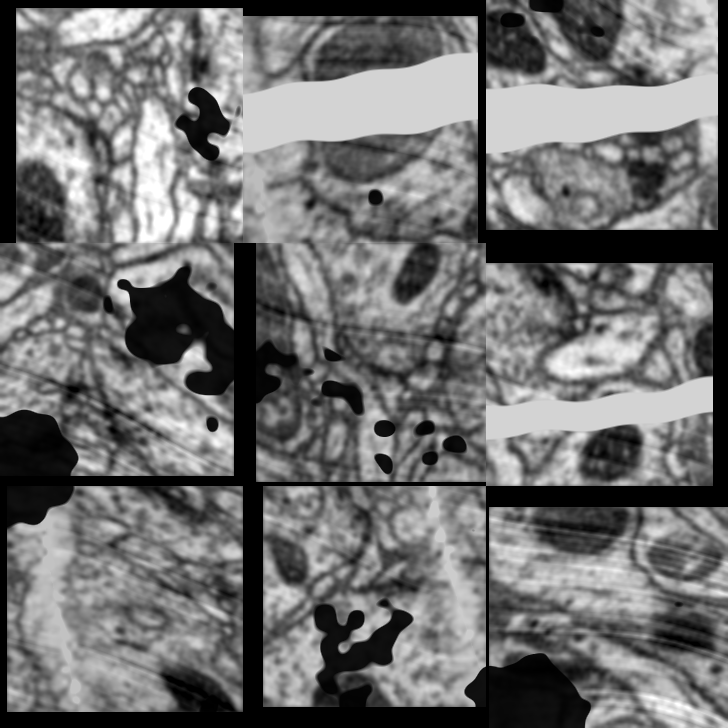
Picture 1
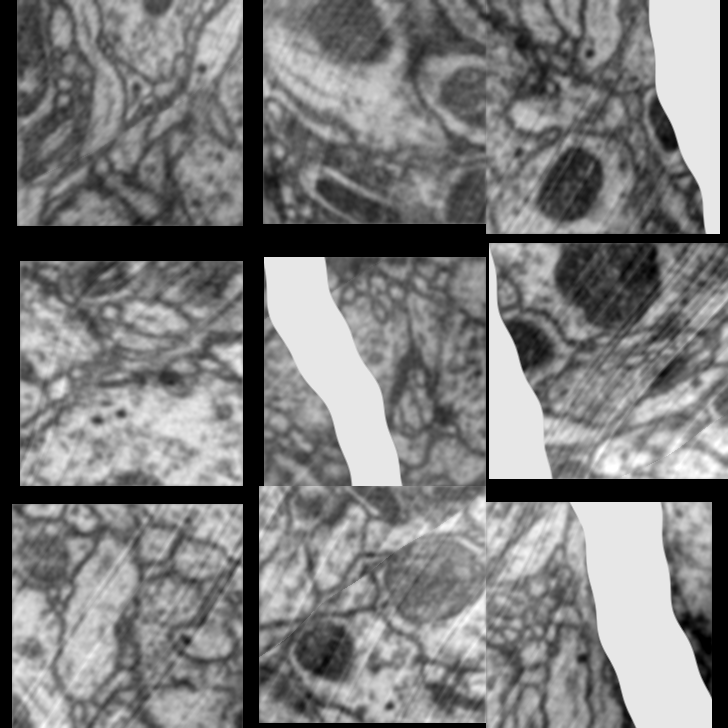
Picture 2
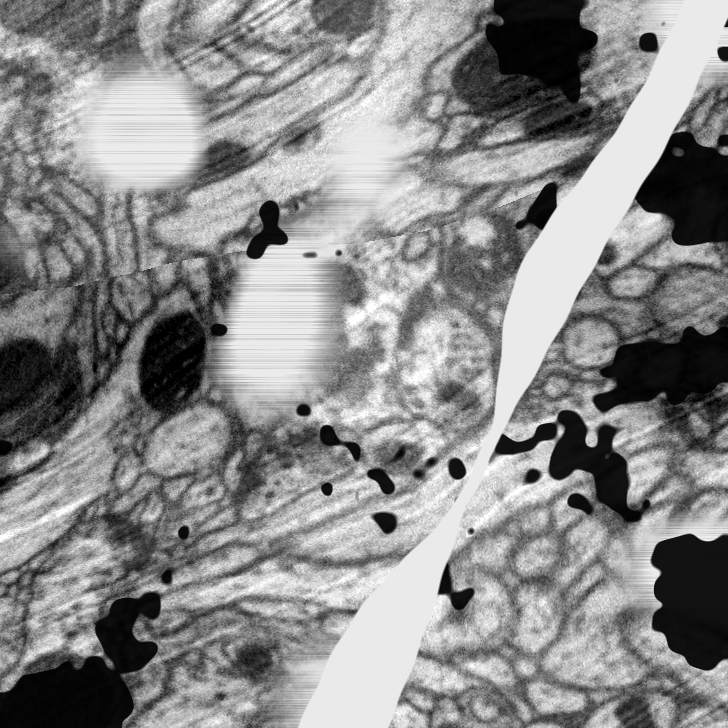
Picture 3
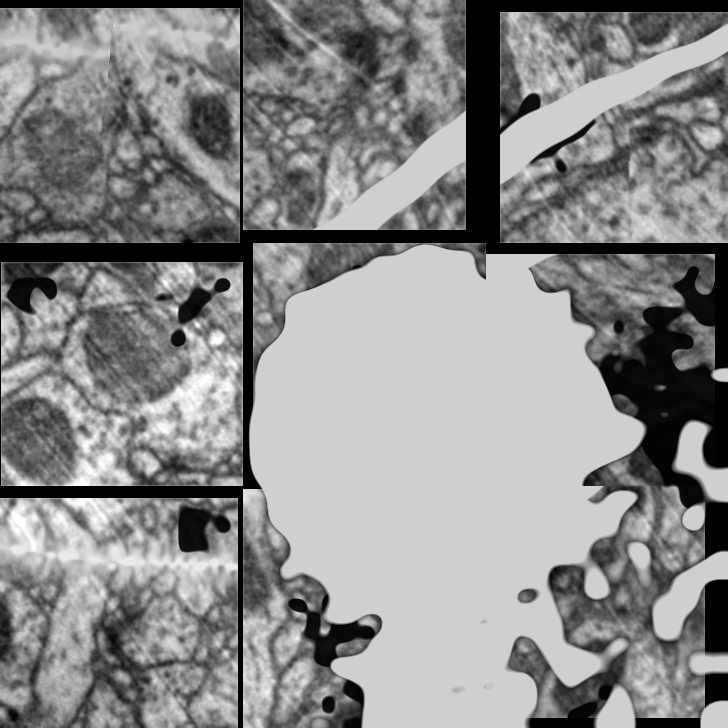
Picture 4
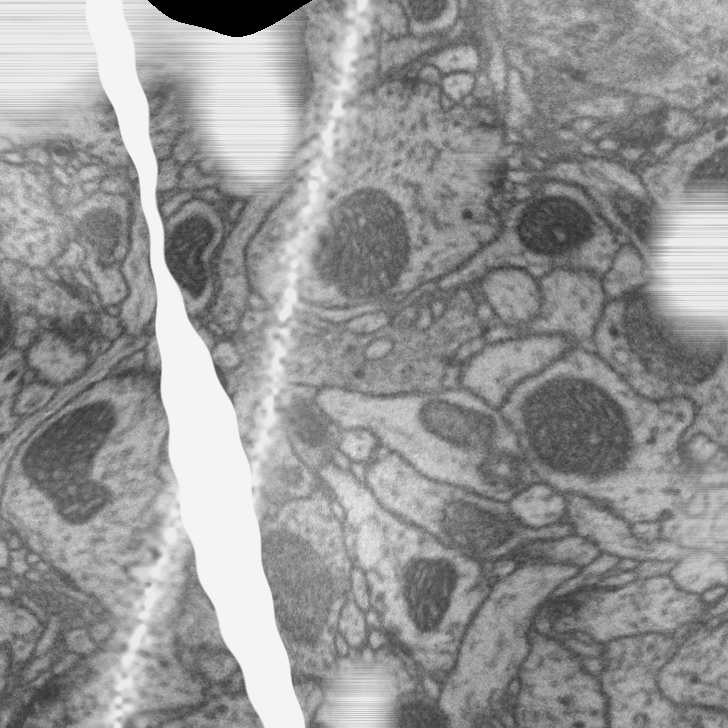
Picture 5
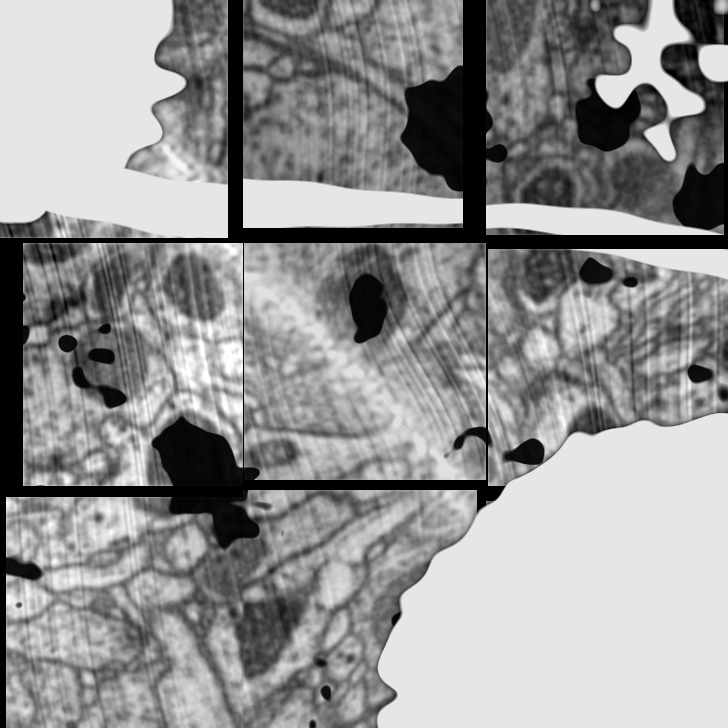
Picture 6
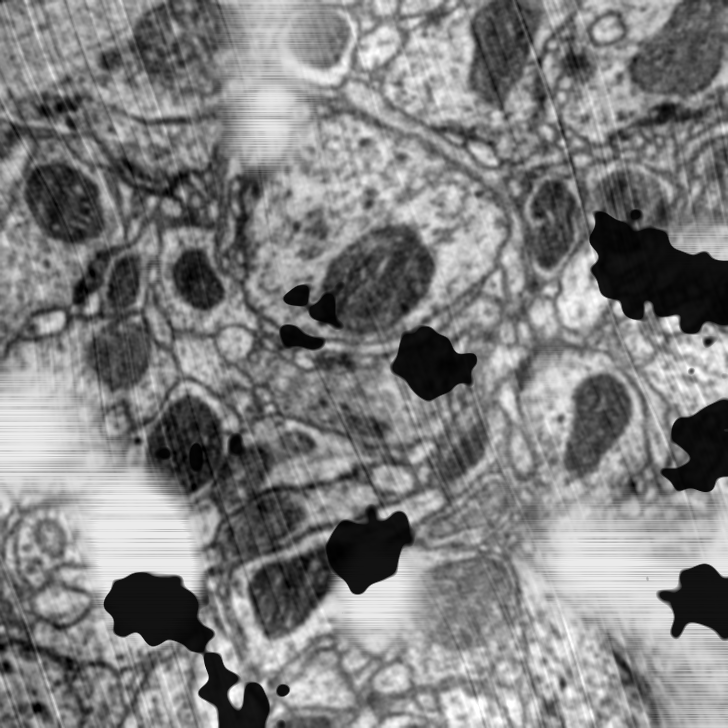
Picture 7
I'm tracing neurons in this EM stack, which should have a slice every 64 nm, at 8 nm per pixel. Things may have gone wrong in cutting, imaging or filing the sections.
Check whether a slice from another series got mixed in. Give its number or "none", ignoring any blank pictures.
3

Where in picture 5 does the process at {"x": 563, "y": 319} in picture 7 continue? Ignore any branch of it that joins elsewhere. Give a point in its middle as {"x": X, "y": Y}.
{"x": 141, "y": 308}

